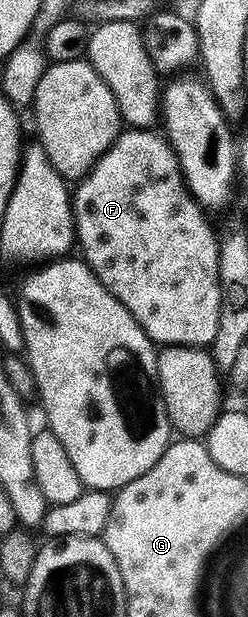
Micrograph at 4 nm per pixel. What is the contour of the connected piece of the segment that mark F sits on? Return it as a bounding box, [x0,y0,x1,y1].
[72,127,220,348]

